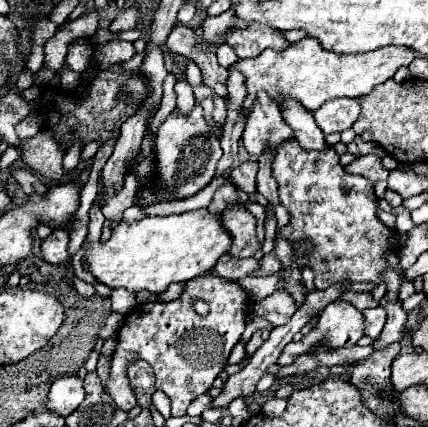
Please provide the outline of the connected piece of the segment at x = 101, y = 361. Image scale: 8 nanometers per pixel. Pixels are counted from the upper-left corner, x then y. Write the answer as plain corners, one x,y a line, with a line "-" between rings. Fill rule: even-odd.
101,354
98,358
96,373
99,376
103,386
105,385
109,377
109,369
110,369
110,358
107,358

